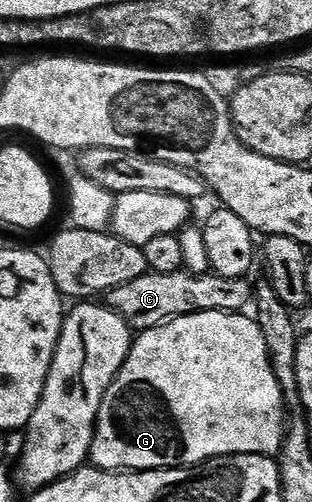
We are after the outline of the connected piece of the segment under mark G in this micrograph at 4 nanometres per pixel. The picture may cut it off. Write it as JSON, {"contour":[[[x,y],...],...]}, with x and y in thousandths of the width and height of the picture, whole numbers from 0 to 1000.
{"contour":[[[651,620],[619,627],[587,627],[513,651],[446,661],[426,673],[423,693],[391,735],[372,745],[353,775],[340,775],[333,785],[333,797],[308,833],[308,861],[288,908],[292,928],[311,930],[321,938],[420,942],[426,938],[532,938],[635,930],[647,922],[663,922],[670,914],[715,914],[724,906],[894,908],[917,865],[910,785],[891,767],[891,751],[878,751],[878,735],[853,695],[853,671],[840,671],[840,655],[821,643],[817,633],[795,629],[792,635],[788,629],[792,625],[740,620]]]}

